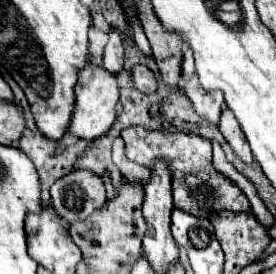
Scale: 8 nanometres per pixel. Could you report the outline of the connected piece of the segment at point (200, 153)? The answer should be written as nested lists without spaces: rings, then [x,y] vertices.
[[[128,126],[120,134],[126,142],[126,156],[128,160],[150,168],[158,158],[168,158],[172,164],[172,194],[174,206],[190,212],[194,216],[206,216],[208,210],[232,210],[232,212],[248,212],[250,202],[242,194],[242,190],[226,176],[212,168],[212,144],[194,134],[186,132],[162,132],[150,130],[142,126]]]

